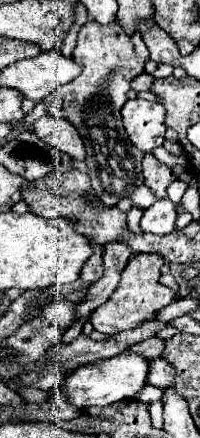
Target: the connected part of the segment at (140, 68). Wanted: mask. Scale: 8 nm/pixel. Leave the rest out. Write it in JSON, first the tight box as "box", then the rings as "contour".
{"box":[44,20,150,206],"contour":[[[88,20],[80,28],[78,44],[72,56],[84,62],[82,74],[66,86],[48,94],[44,102],[52,116],[64,118],[78,128],[86,146],[86,164],[90,166],[92,190],[106,206],[114,206],[124,196],[130,196],[132,190],[144,182],[144,152],[136,150],[136,146],[126,136],[120,110],[128,100],[130,82],[144,72],[144,64],[150,58],[150,52],[142,40],[142,34],[126,34],[118,20],[110,24]]]}

